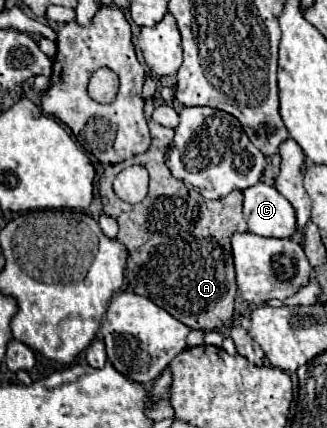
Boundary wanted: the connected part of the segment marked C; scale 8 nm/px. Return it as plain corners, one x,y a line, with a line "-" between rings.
264,182
244,190
244,218
248,230
258,236
290,238
296,230
296,214
292,204

